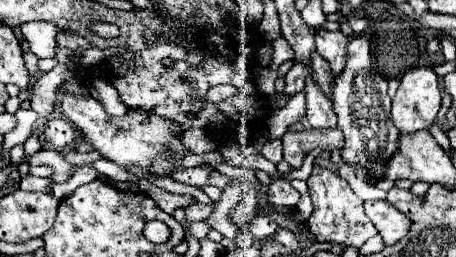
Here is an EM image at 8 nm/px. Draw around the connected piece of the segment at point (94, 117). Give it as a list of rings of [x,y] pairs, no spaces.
[[[69,95],[61,97],[61,109],[63,109],[63,115],[79,127],[83,139],[91,143],[95,151],[99,151],[105,159],[111,159],[121,167],[127,163],[133,163],[149,169],[157,177],[165,177],[169,169],[173,169],[175,165],[169,159],[161,157],[163,147],[171,145],[175,153],[189,153],[179,139],[179,133],[183,131],[183,127],[179,123],[169,123],[167,119],[159,119],[159,115],[147,115],[147,111],[129,109],[123,119],[117,119],[107,115],[101,103],[95,101],[93,97],[83,99],[83,97],[69,97]]]

